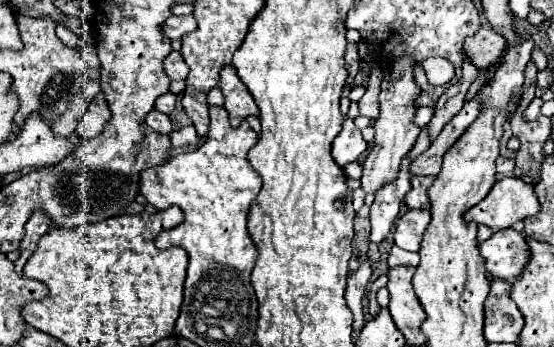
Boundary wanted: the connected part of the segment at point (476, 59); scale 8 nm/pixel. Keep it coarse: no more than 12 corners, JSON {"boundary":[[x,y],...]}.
{"boundary":[[493,28],[469,36],[463,56],[479,70],[493,66],[505,38]]}

